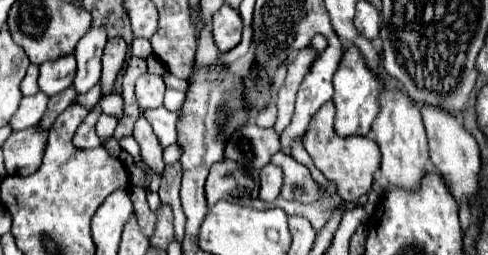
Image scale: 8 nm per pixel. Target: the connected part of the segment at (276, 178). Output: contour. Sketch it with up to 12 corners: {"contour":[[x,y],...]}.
{"contour":[[268,164],[260,172],[260,198],[272,202],[282,188],[282,170]]}

